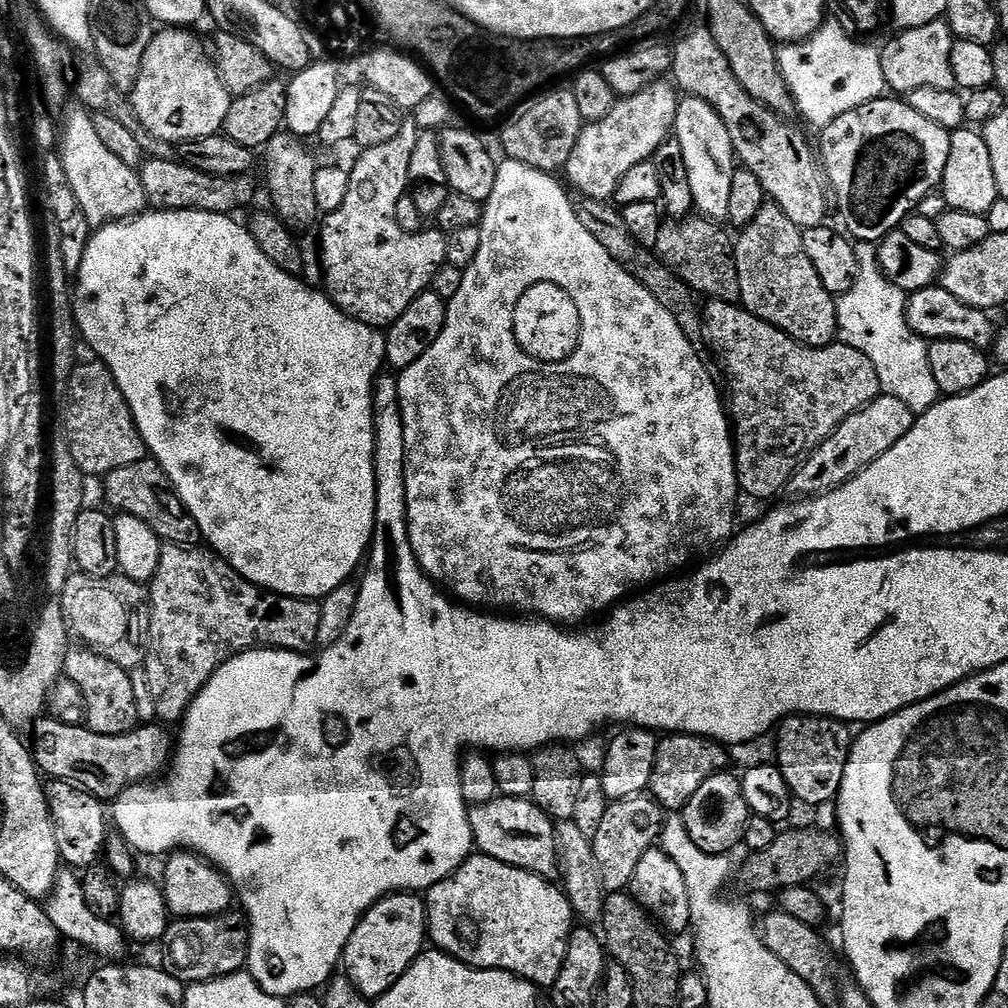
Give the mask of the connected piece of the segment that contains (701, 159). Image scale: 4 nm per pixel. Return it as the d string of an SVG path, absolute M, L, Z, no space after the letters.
M684 96L676 106L674 138L682 146L695 211L713 222L727 217L730 182L738 161L736 151L732 149L730 142L730 132L726 130L720 116L705 100L700 100L696 96Z

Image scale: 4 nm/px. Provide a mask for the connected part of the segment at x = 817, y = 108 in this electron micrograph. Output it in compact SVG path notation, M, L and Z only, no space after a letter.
M832 18L825 19L824 24L810 38L799 40L797 44L780 44L776 50L776 62L784 79L795 111L816 130L822 130L834 122L834 118L842 118L842 114L850 114L858 106L866 106L866 102L874 102L885 95L888 83L886 74L882 74L882 58L880 48L872 44L859 44L848 37L849 29Z

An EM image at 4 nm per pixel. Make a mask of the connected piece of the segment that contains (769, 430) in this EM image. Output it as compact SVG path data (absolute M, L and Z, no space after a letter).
M708 300L703 305L702 315L707 343L712 343L732 379L728 392L732 395L730 428L736 449L736 483L743 495L745 492L756 500L768 500L787 489L796 469L843 420L881 395L878 370L874 370L866 354L845 344L833 342L824 348L801 344L770 322L762 322L762 318L750 314L739 303Z

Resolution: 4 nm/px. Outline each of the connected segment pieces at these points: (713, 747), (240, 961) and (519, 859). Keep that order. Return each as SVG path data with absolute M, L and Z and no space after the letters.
M668 734L657 743L654 754L654 774L650 774L648 792L659 802L665 813L683 813L686 802L694 798L698 786L714 774L725 771L728 765L729 749L718 740L708 740L705 736Z
M229 910L222 916L210 918L173 919L168 925L162 941L166 971L174 978L183 980L185 985L201 984L207 980L217 980L241 971L248 962L248 917L240 910Z
M497 795L485 804L475 805L469 811L468 821L472 827L472 843L483 855L535 876L552 878L557 875L560 863L554 821L531 799Z

